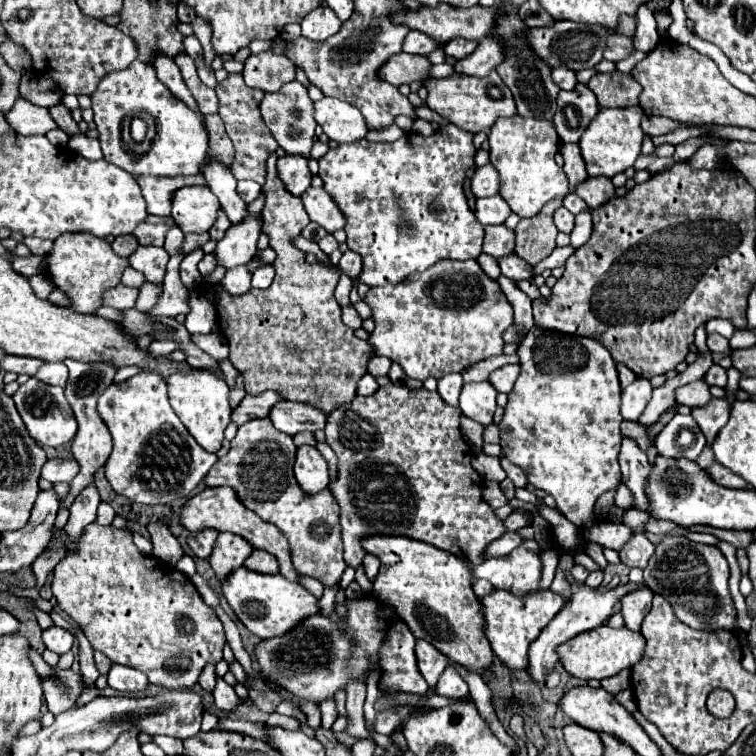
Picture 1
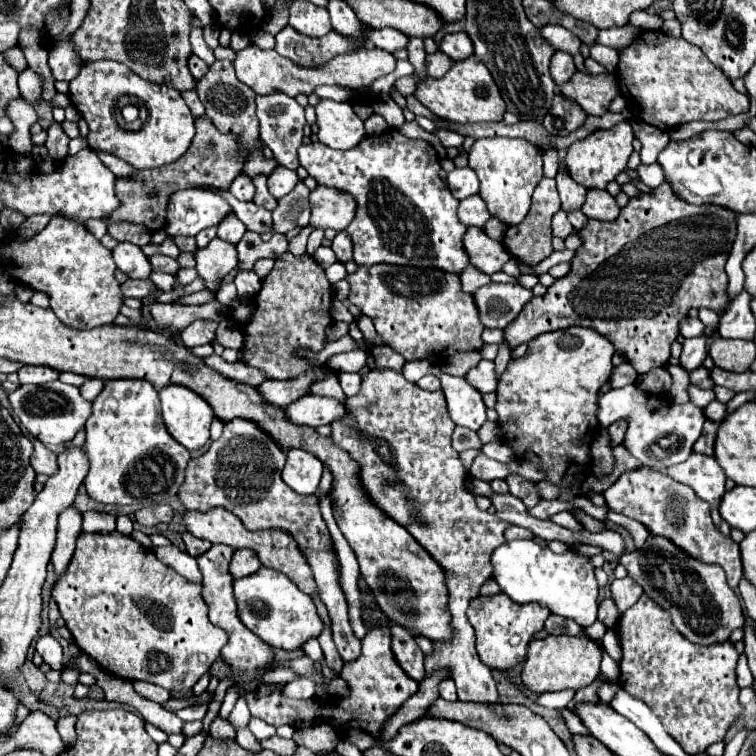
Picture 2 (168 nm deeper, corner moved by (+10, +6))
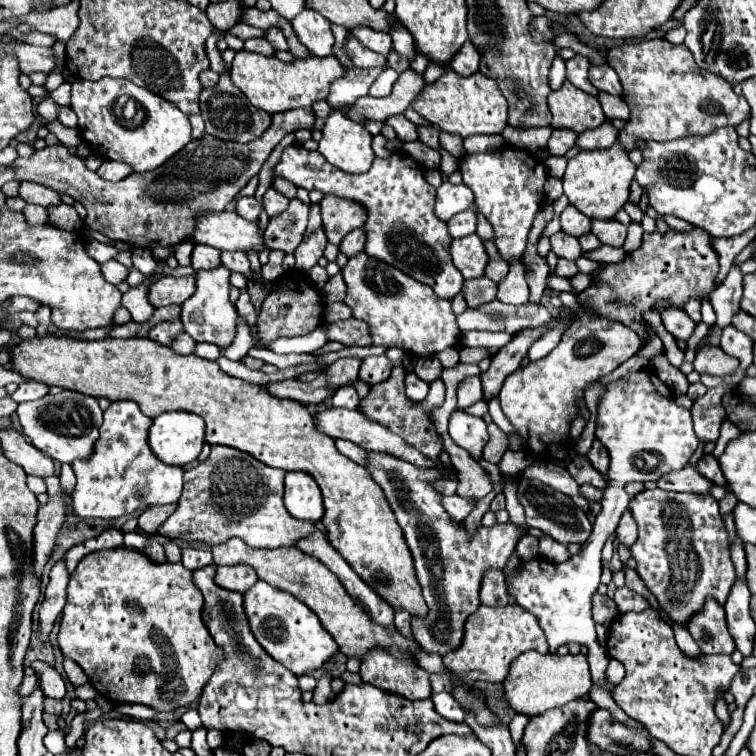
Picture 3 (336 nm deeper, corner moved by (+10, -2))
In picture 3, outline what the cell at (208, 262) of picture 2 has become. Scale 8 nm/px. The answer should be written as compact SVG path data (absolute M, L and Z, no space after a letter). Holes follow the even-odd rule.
M224 265L214 267L214 269L200 269L196 273L196 291L190 299L182 303L182 325L184 331L194 339L194 341L208 341L218 347L228 347L234 339L234 327L236 327L236 309L228 301L230 295L230 275Z

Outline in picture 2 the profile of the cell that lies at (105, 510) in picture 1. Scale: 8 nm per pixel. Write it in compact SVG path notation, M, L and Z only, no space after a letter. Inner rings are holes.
M96 511L84 513L82 533L112 533L116 529L116 517Z

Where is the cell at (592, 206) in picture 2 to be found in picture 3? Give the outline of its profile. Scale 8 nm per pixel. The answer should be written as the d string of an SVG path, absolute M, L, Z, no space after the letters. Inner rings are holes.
M592 219L592 233L600 239L600 243L622 247L626 239L626 225L616 219Z

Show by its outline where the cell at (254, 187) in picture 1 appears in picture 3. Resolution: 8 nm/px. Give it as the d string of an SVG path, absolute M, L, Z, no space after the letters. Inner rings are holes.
M238 197L238 205L236 211L240 217L248 219L248 221L258 221L260 215L260 205L254 197Z

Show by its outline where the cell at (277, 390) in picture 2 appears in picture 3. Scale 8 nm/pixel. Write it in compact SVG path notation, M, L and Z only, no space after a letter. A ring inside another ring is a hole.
M346 357L346 359L338 359L334 361L328 369L326 369L326 381L330 383L330 387L340 387L340 385L350 385L358 379L358 369L360 369L362 359L356 357Z

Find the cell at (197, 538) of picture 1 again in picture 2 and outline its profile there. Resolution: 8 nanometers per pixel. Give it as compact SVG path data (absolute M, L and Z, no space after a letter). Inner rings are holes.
M184 533L182 539L184 539L184 543L186 543L186 553L192 555L192 557L198 557L198 555L206 553L206 551L212 547L212 543L208 543L206 539L198 539L198 537L194 537L192 533Z

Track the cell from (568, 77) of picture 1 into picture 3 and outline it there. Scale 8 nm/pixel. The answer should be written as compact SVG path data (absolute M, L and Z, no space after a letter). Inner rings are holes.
M576 55L576 57L566 61L566 79L572 85L576 85L578 89L582 89L586 93L592 93L592 95L598 95L598 89L592 87L592 83L588 81L588 69L590 69L588 57Z

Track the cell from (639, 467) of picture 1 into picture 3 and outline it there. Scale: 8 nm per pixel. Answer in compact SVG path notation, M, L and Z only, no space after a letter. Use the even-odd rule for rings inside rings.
M654 487L640 491L630 501L630 513L638 523L638 541L632 545L632 557L638 563L636 571L668 617L684 625L688 613L700 611L700 603L706 597L726 603L736 573L730 559L728 533L714 497Z

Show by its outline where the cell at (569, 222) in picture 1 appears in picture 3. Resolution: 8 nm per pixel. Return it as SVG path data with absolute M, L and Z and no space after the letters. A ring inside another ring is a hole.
M558 231L550 237L550 243L552 243L552 251L558 255L558 257L566 257L570 261L578 259L580 257L580 243L576 237L564 233L564 231Z

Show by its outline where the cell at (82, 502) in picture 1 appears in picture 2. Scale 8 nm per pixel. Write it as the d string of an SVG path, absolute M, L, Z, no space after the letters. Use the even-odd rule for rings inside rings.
M68 507L58 519L58 539L56 539L56 547L52 551L52 565L54 565L56 579L60 575L64 575L64 571L72 559L74 545L80 535L80 527L82 527L82 515L74 507Z

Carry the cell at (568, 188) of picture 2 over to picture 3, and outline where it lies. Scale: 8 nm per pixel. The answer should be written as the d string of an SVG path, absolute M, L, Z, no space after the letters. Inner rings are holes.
M568 205L562 213L560 213L560 223L562 223L562 229L568 233L568 235L574 235L574 237L580 237L584 233L590 231L590 219L578 211L576 207Z

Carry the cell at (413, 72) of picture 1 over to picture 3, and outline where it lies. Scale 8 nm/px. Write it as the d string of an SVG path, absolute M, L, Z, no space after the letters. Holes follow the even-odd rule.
M238 51L232 67L230 67L230 77L234 85L248 97L248 101L274 115L298 107L310 107L312 103L326 99L330 91L330 83L346 75L346 67L334 57L308 57L308 59L294 59L292 63L282 63L276 57L266 57L250 51Z

